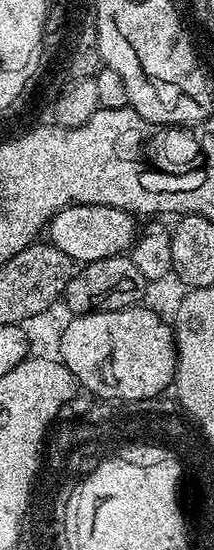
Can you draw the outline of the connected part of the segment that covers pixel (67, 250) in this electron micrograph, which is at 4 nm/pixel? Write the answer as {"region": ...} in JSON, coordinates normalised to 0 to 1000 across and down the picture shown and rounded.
{"region":[[[360,369],[276,384],[238,396],[229,435],[266,453],[285,453],[285,460],[318,464],[355,480],[383,482],[607,458],[612,444],[640,433],[631,405],[636,393],[607,384],[491,373]]]}

